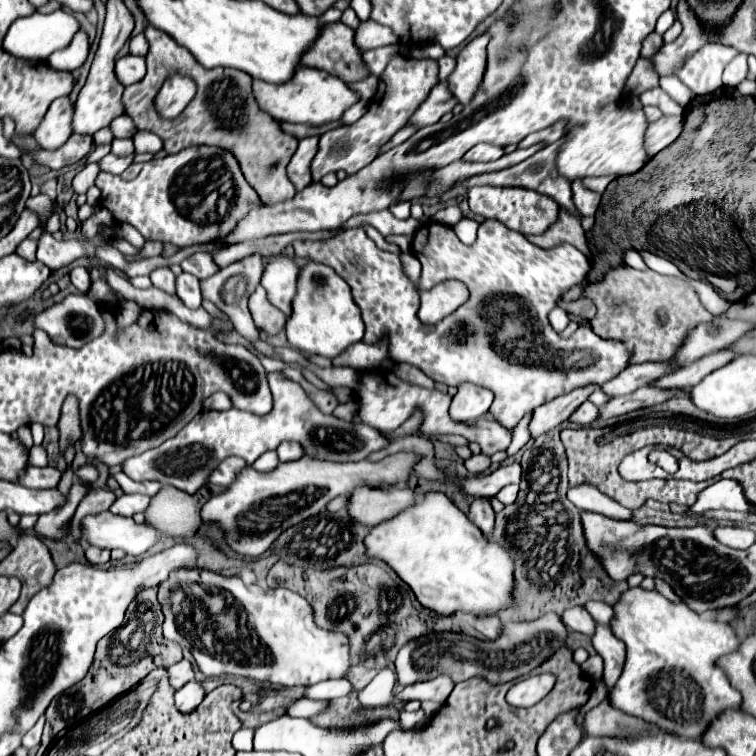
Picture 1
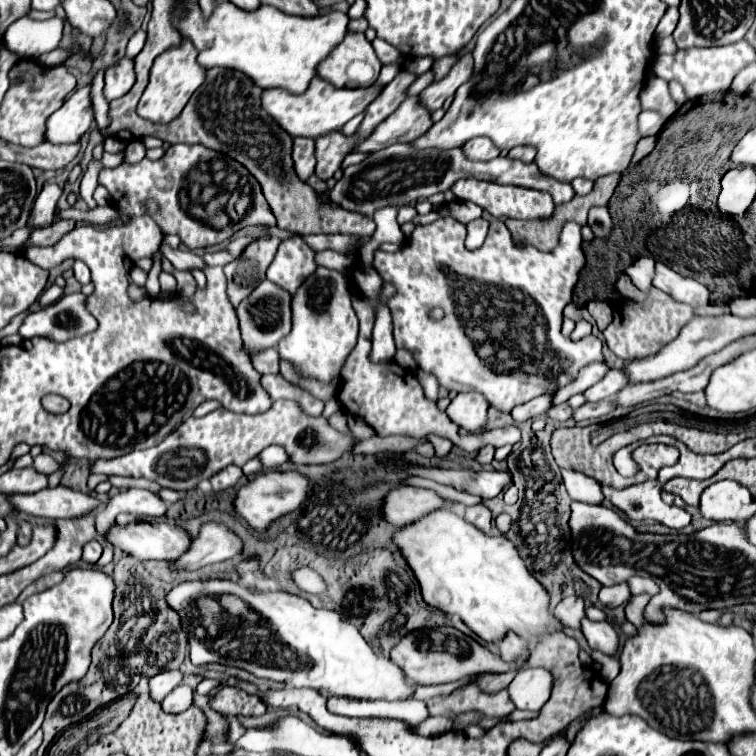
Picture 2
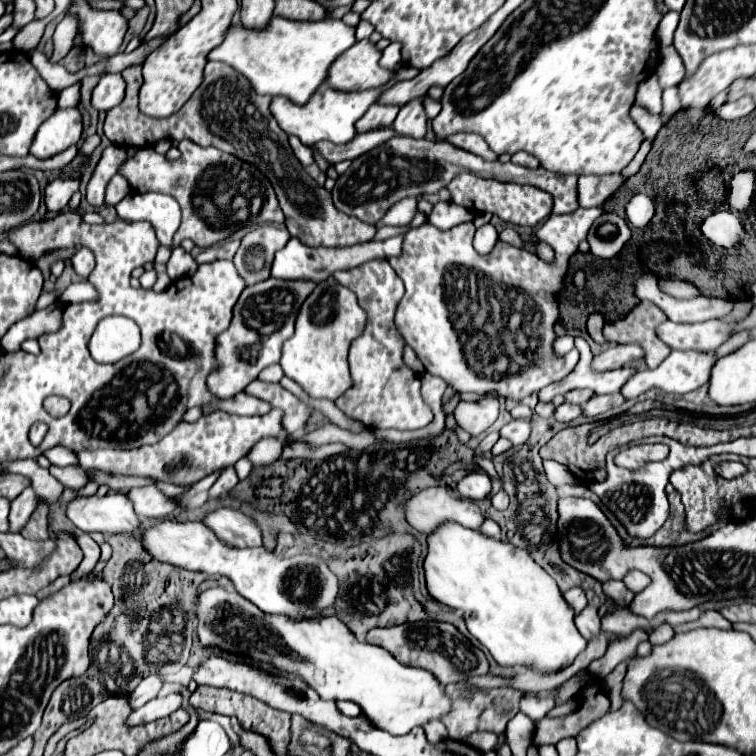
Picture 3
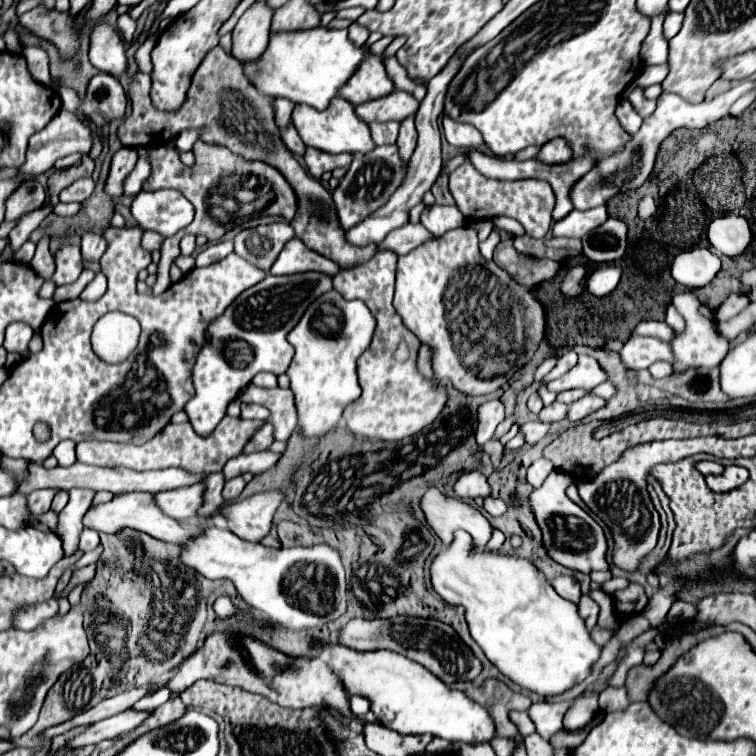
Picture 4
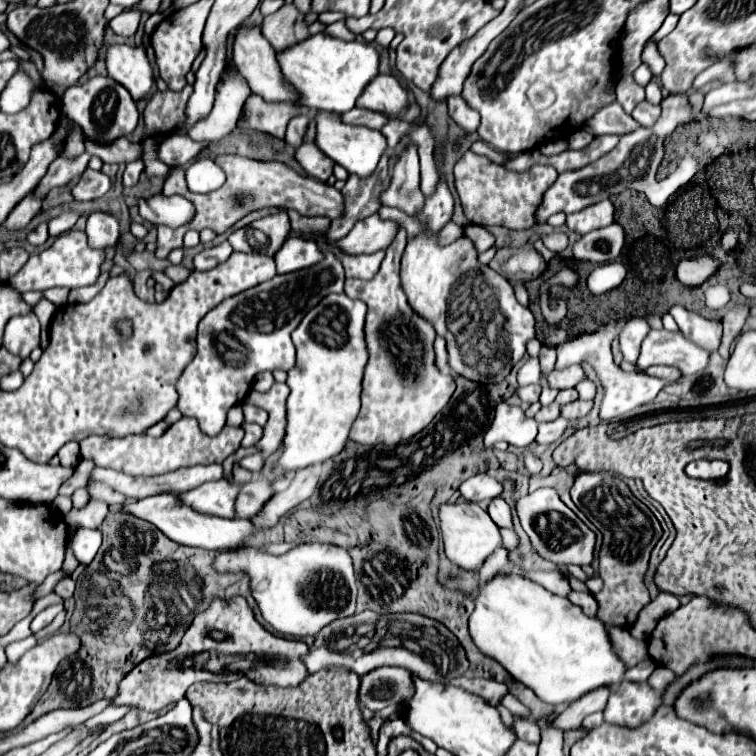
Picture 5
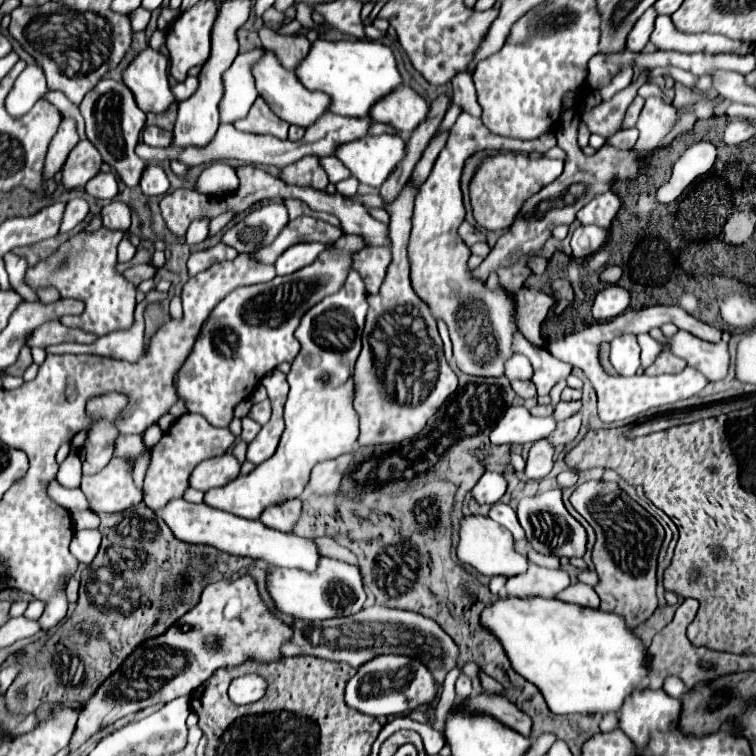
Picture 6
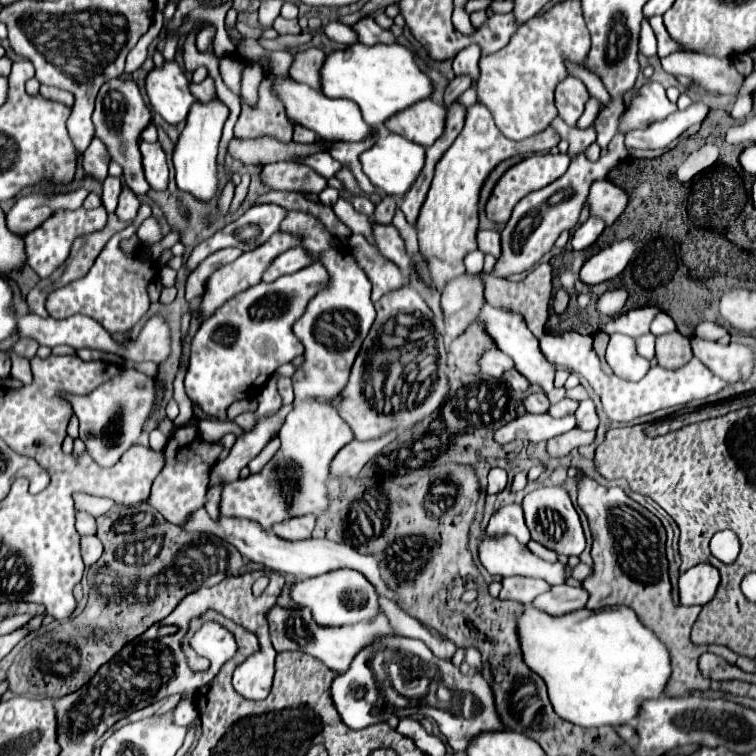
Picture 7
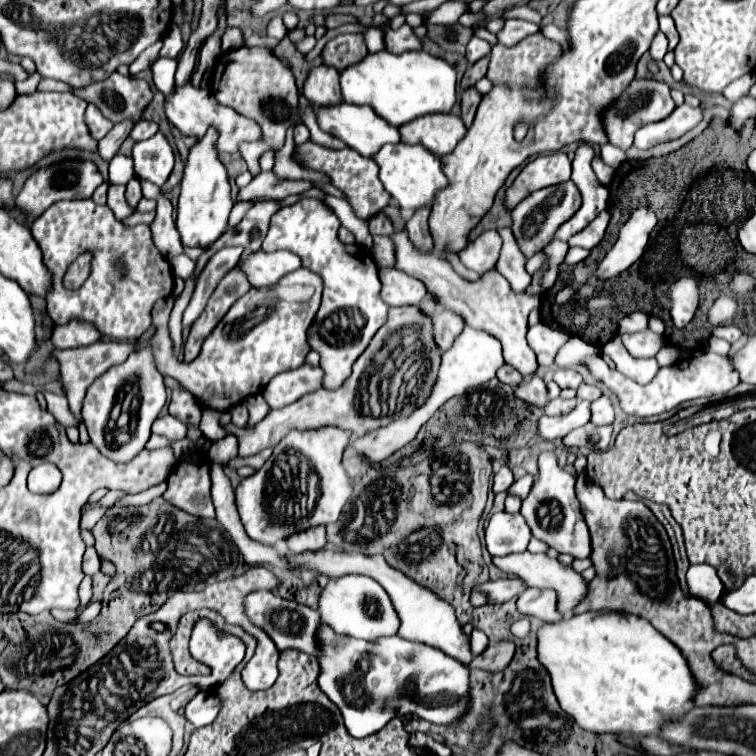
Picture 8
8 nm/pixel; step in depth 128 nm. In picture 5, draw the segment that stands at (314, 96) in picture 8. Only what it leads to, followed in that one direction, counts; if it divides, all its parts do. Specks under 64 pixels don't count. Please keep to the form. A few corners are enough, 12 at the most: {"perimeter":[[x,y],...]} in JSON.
{"perimeter":[[284,4],[264,18],[262,34],[274,50],[310,36],[304,16]]}

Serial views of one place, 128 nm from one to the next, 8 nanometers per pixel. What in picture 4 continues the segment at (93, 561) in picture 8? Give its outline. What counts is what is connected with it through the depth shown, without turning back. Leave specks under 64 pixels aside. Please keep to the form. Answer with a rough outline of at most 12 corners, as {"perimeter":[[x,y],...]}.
{"perimeter":[[84,528],[80,534],[80,550],[96,548],[100,544],[98,532]]}

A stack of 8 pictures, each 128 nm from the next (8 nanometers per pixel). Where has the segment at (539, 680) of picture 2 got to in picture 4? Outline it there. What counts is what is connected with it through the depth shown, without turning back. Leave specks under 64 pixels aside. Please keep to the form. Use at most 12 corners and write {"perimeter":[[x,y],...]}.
{"perimeter":[[534,702],[528,716],[536,732],[550,740],[562,728],[568,702]]}

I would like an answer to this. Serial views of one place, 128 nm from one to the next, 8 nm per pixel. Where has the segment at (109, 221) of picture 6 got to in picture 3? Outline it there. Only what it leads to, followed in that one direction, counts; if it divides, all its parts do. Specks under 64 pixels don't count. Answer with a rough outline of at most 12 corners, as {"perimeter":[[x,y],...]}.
{"perimeter":[[80,248],[72,258],[78,276],[88,278],[94,270],[94,256]]}

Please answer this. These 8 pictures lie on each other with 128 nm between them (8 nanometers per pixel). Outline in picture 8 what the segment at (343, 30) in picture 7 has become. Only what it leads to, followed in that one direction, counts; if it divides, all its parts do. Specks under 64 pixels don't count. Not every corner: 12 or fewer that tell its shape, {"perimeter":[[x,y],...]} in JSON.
{"perimeter":[[364,28],[368,52],[384,48],[384,34],[378,28]]}

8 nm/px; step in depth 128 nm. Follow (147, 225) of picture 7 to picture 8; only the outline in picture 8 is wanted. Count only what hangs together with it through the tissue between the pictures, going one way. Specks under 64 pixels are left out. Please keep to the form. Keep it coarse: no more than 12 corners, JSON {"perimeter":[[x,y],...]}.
{"perimeter":[[138,180],[144,198],[156,201],[152,240],[166,260],[182,254],[172,204],[148,180]]}

